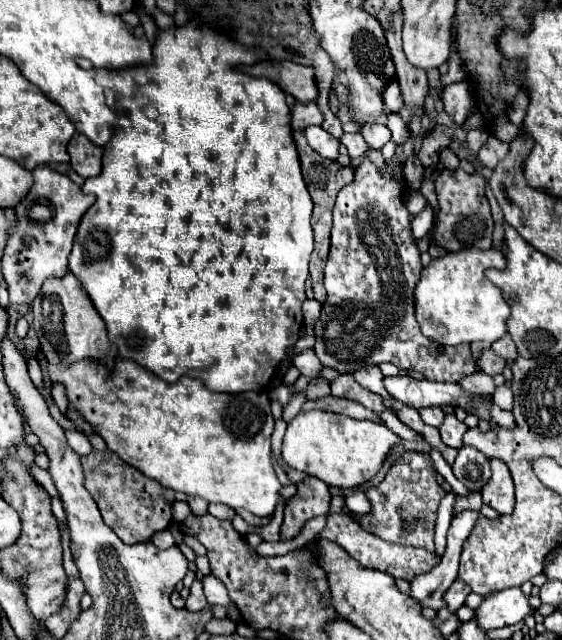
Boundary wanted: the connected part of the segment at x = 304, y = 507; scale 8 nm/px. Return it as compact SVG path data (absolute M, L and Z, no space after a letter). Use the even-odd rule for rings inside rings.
M302 479L298 485L298 493L286 503L284 509L284 525L282 525L282 539L292 539L300 533L304 523L310 517L326 515L330 507L330 491L328 485L320 479Z

